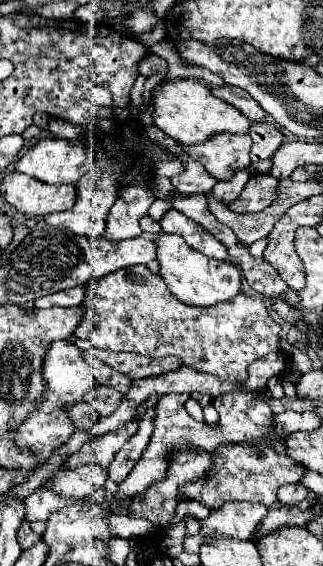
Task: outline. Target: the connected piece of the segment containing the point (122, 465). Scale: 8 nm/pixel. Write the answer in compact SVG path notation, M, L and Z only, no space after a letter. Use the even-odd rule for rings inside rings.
M151 408L151 410L141 418L137 434L131 436L131 438L127 440L127 444L115 454L115 458L113 458L111 466L109 466L109 478L111 478L113 482L121 484L121 482L129 476L129 472L131 472L133 466L137 464L137 460L141 458L145 446L149 444L151 432L153 432L153 416L155 416L155 412L153 412L153 408Z

